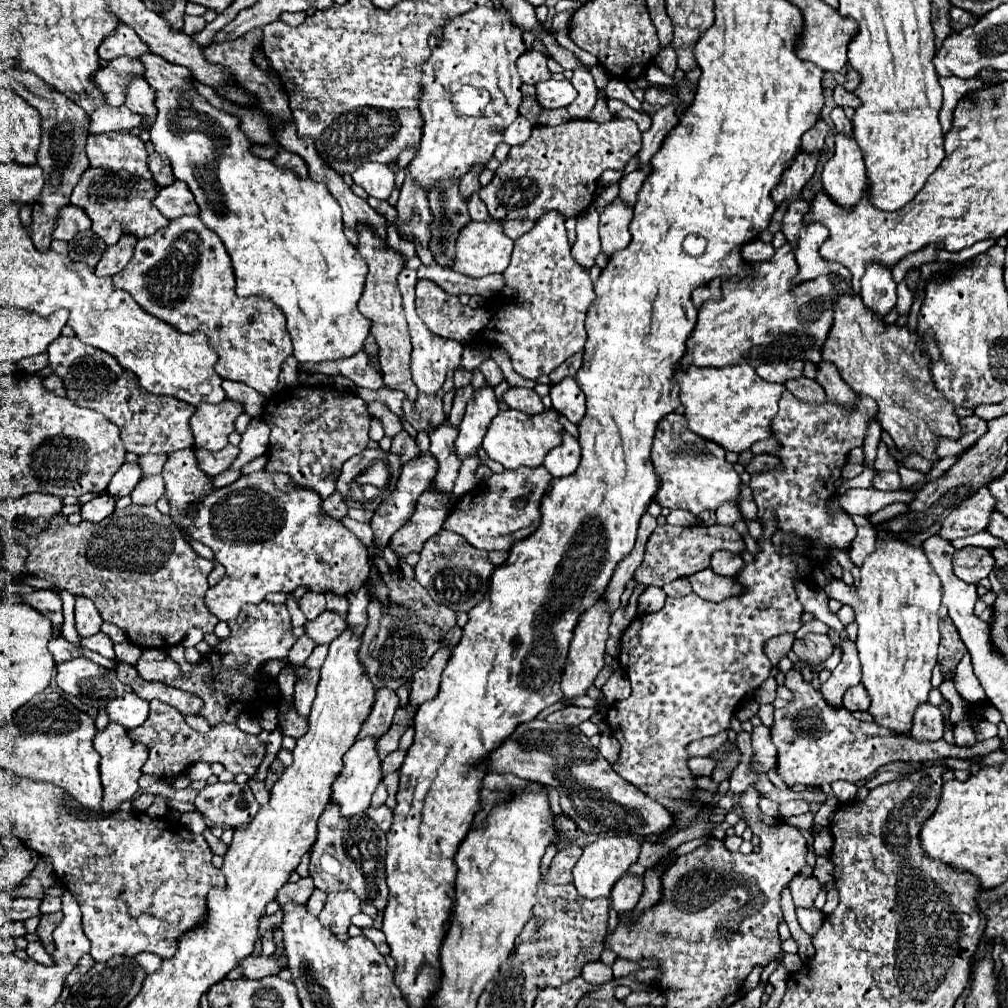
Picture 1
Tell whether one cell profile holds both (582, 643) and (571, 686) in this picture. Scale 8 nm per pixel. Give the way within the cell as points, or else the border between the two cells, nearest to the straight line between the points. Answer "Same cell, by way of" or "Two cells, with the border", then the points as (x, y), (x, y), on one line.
Same cell, by way of (581, 664)

